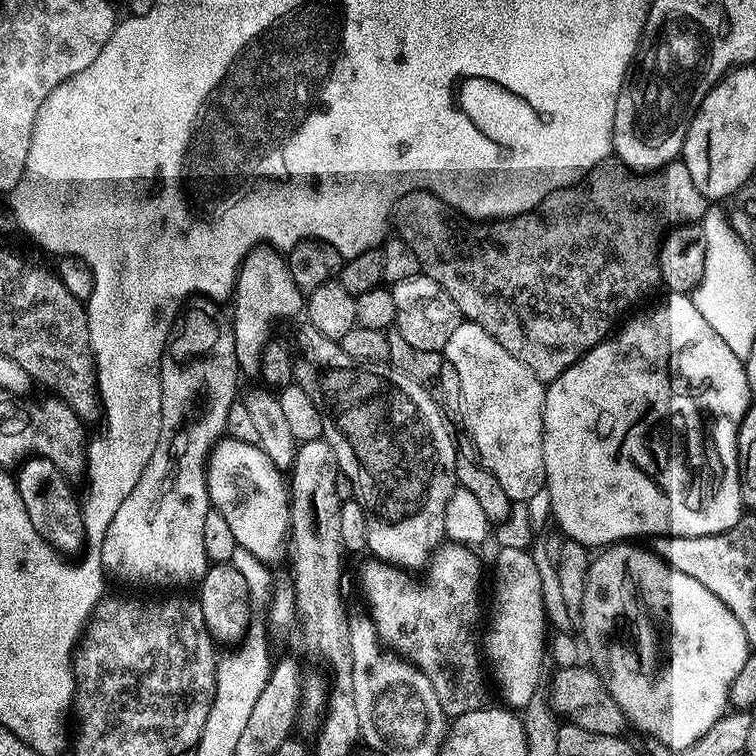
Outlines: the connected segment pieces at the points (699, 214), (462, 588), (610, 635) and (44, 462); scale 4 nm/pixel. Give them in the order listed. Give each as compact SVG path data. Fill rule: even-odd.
M677 158L654 172L643 174L633 174L627 167L616 162L599 164L575 184L552 192L534 210L510 216L507 220L491 222L472 220L446 202L442 202L442 198L438 198L433 192L407 192L393 208L391 219L394 221L395 235L399 236L402 242L406 242L410 250L414 250L414 258L418 258L421 273L438 282L438 286L442 286L442 290L446 290L446 294L454 298L454 306L458 306L461 317L467 323L482 326L482 330L486 330L490 338L494 338L506 350L510 350L510 354L514 354L514 358L518 358L518 362L528 367L539 380L551 382L559 378L570 366L574 366L574 362L581 360L595 344L599 344L613 331L612 319L615 316L622 315L635 300L642 299L655 284L661 283L660 241L664 232L677 224L703 221L709 207L708 197L702 194L702 190L698 190L698 186L694 186L694 178L690 178L690 170L686 170L683 159Z
M445 543L436 550L428 568L428 581L424 585L411 584L403 571L375 558L369 559L369 564L360 572L364 598L368 602L366 610L381 641L426 673L434 686L434 694L438 694L438 702L442 702L445 716L449 718L466 714L485 703L486 672L482 667L478 632L476 636L476 619L480 616L480 560L476 555L475 551L461 544Z
M616 544L605 547L601 551L604 553L601 554L600 560L596 558L591 561L586 574L582 636L586 644L586 639L588 639L588 644L592 647L591 667L595 668L596 673L603 678L604 685L610 690L614 702L618 702L618 706L628 717L631 727L633 729L636 727L638 731L653 736L658 743L665 744L669 750L675 753L686 746L694 746L694 742L698 742L698 738L702 738L702 734L706 734L706 730L710 730L710 726L714 726L714 722L718 722L718 718L724 715L728 704L728 687L734 682L734 678L738 677L742 664L750 655L748 639L742 626L738 626L738 620L734 618L734 614L725 610L722 601L715 598L704 598L708 596L706 586L702 586L700 582L694 582L694 578L690 578L688 574L674 570L655 553L649 552L647 549L645 551L636 550L632 546L630 544Z
M35 454L27 457L16 470L16 495L22 498L22 506L26 506L26 514L30 522L34 522L34 530L38 530L38 534L51 548L62 554L72 554L68 552L76 551L85 539L84 519L80 514L78 496L72 493L68 485L69 477L58 466L54 466L54 462Z

